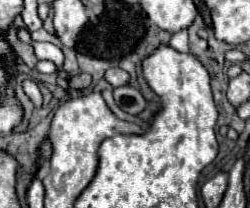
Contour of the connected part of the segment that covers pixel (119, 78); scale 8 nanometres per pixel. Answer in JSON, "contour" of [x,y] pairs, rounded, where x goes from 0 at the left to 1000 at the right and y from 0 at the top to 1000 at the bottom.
{"contour":[[[432,332],[416,380],[448,409],[448,418],[488,418],[488,409],[512,409],[512,351],[488,341],[488,332]]]}

